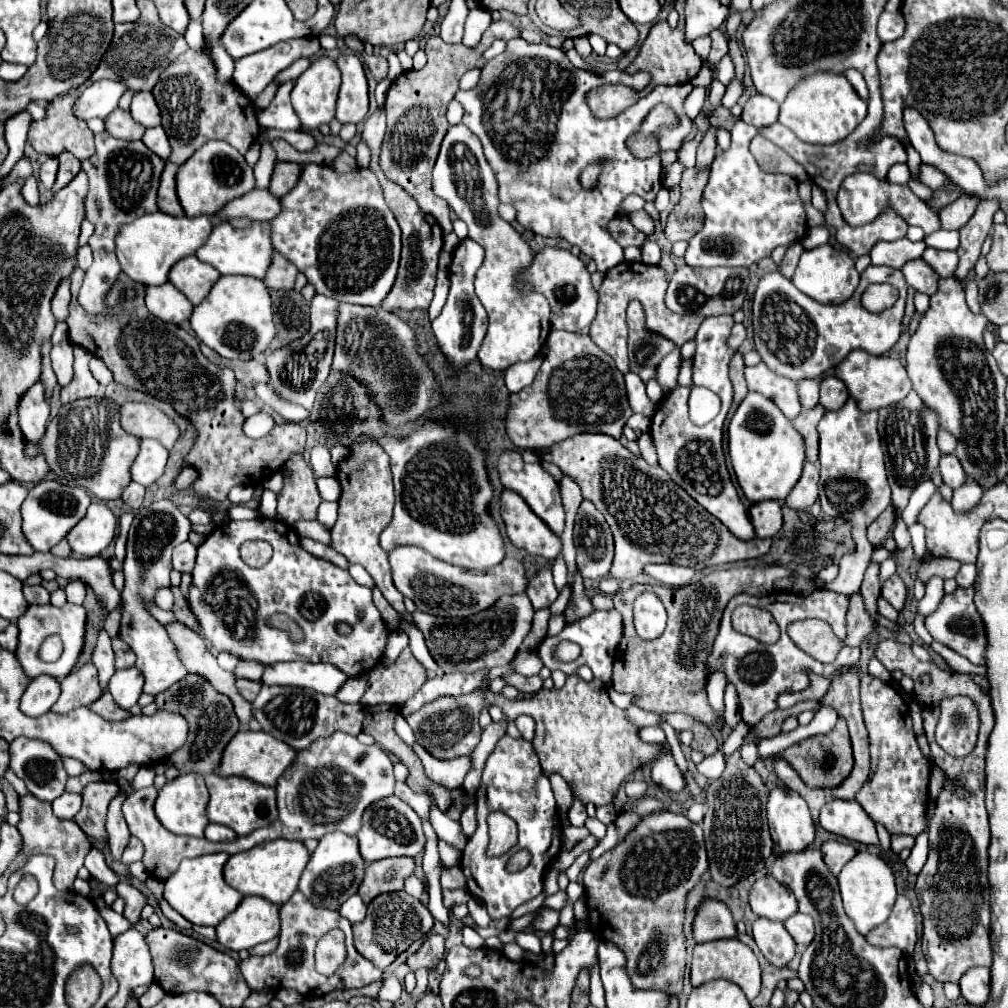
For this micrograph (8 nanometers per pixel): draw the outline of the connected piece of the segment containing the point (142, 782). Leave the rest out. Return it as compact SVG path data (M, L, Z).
M141 767L141 769L139 769L139 773L135 775L135 779L133 779L131 787L133 787L133 789L149 787L149 785L153 785L153 777L155 777L153 767Z

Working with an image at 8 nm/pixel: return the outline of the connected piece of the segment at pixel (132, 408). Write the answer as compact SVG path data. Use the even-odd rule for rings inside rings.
M125 403L121 407L121 427L137 439L157 439L165 449L171 449L179 439L179 429L159 407L149 403Z

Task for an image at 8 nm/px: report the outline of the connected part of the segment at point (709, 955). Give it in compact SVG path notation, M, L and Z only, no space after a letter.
M721 939L721 941L711 941L711 943L701 943L695 945L693 949L693 959L691 959L691 985L703 985L707 981L715 981L715 979L727 979L737 983L749 1001L753 1001L761 989L761 969L759 969L759 961L753 955L753 951L741 943L739 939Z

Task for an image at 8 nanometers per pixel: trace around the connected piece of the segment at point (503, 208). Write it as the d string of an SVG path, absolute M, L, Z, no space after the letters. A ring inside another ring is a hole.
M499 205L499 215L505 219L505 221L508 221L514 228L518 230L518 232L522 233L525 237L526 231L519 231L519 226L516 221L516 210L511 207L511 205Z

